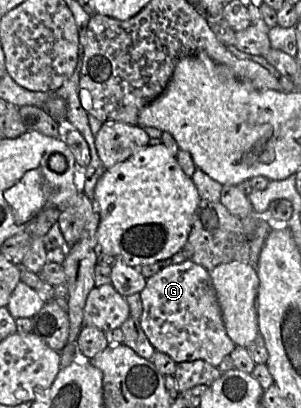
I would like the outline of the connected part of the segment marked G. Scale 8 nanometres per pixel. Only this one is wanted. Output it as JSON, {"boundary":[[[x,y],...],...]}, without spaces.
{"boundary":[[[190,260],[164,267],[146,280],[140,296],[143,305],[143,313],[139,319],[142,330],[156,351],[167,354],[177,364],[203,360],[218,368],[222,359],[236,347],[226,333],[216,292],[209,272],[204,267]]]}

